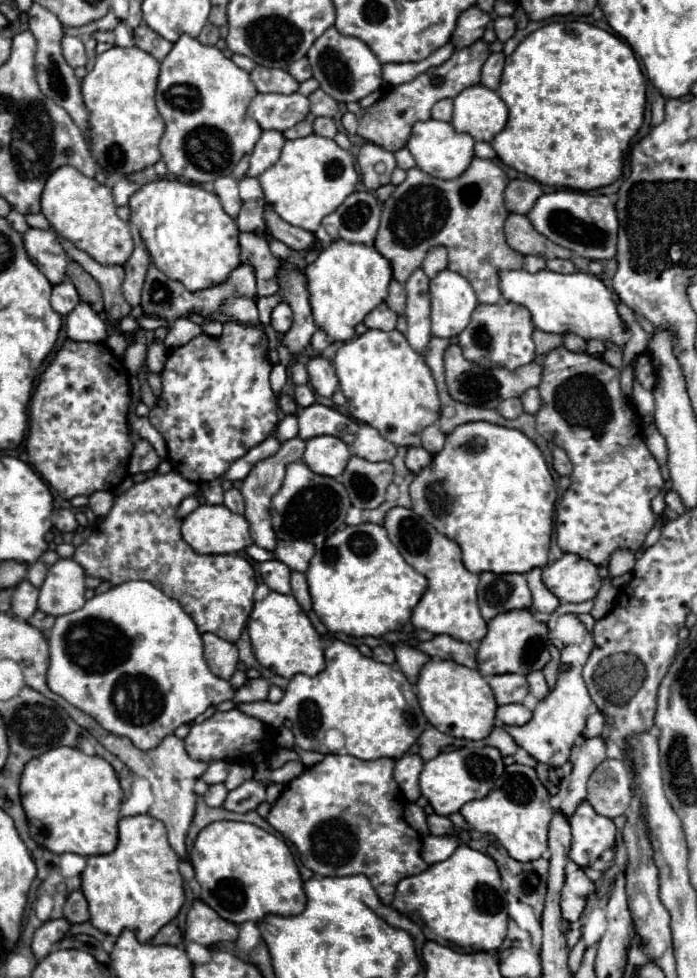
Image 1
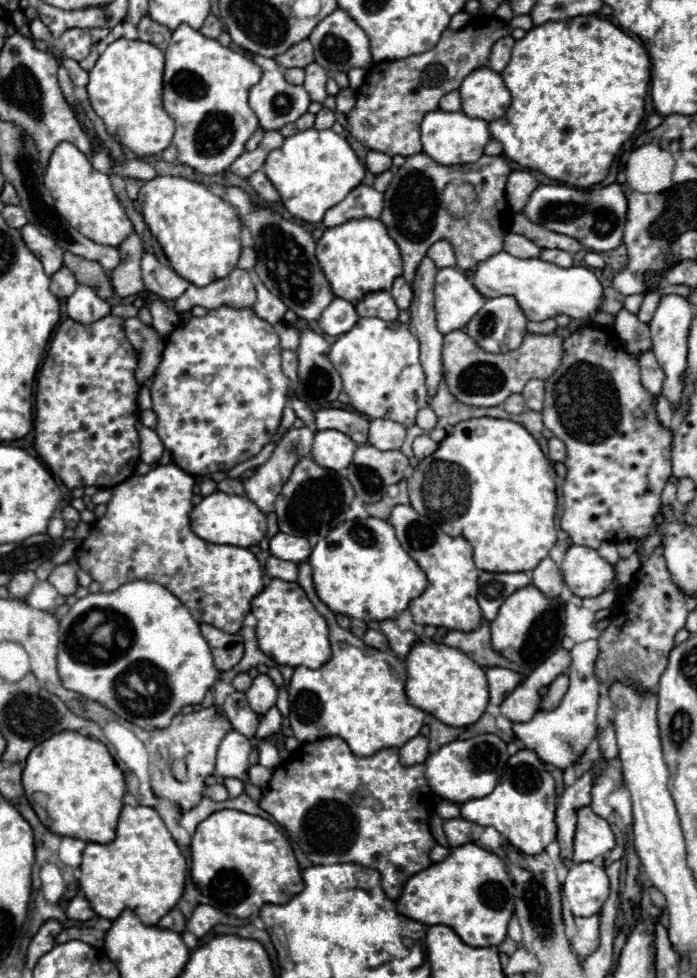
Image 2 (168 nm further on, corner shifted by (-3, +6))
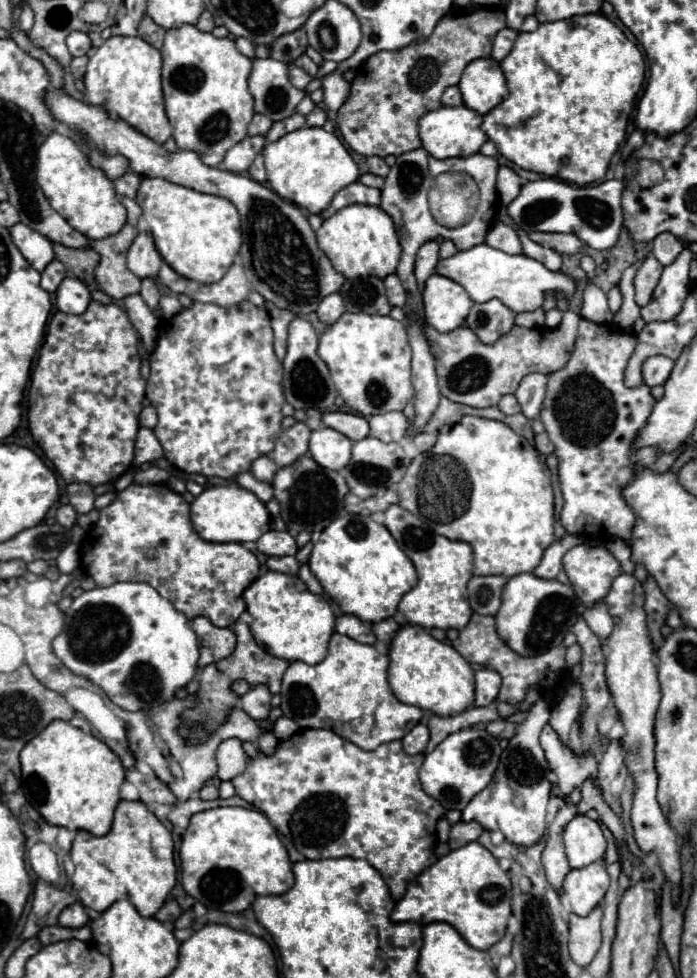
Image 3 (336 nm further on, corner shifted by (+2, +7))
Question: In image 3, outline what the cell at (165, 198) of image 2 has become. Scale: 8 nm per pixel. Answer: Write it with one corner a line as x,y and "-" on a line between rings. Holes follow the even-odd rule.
143,178
135,200
143,208
143,218
159,254
177,274
203,284
223,278
241,246
239,214
229,200
201,194
163,178

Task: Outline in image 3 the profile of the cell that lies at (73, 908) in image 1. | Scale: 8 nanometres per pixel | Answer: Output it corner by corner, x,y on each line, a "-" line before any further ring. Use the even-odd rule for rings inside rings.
75,902
71,906
67,906
61,916
59,916
59,924
61,926
67,926
67,928
79,928
79,926
85,926
89,924
89,916
83,908
81,902

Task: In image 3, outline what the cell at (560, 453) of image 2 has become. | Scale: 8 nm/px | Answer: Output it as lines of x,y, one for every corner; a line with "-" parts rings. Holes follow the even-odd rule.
545,432
535,436
535,448
537,448
543,456
549,456
549,454
553,454
553,452
555,452
555,446
551,444
551,440
549,440
549,436
547,436

